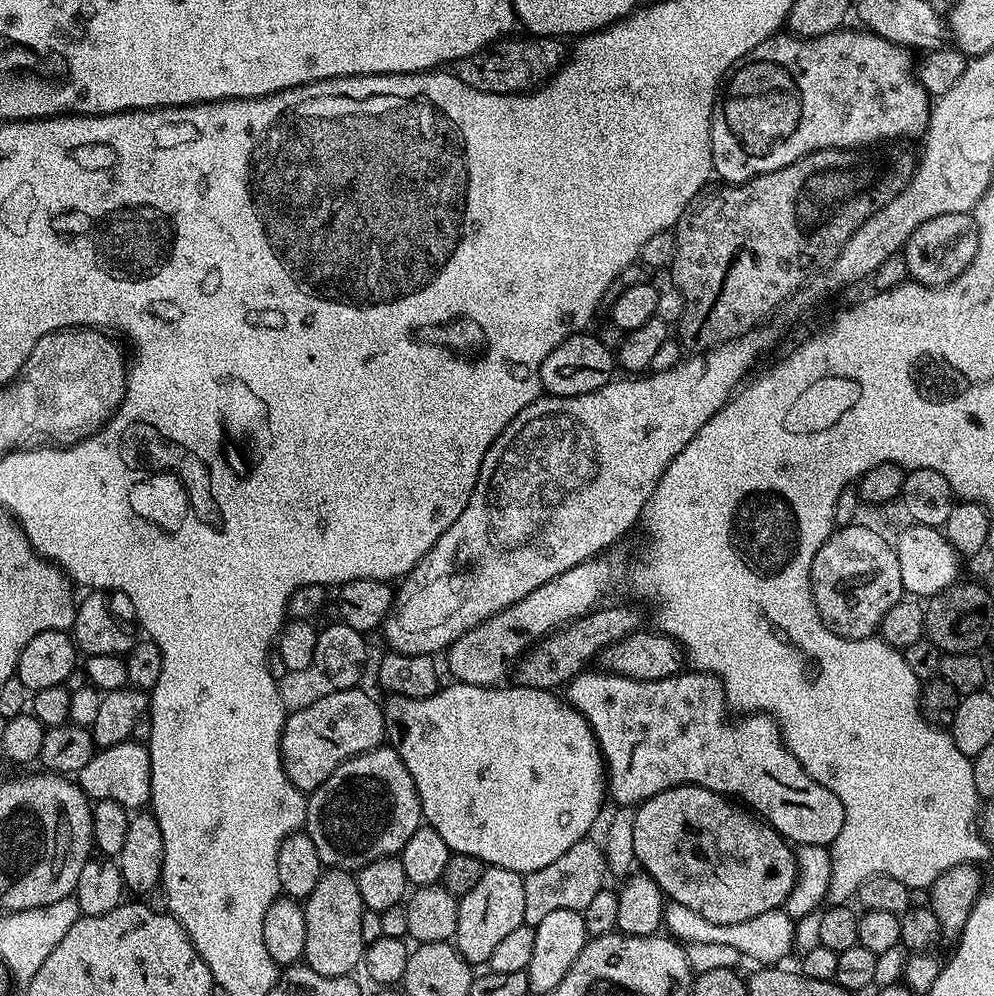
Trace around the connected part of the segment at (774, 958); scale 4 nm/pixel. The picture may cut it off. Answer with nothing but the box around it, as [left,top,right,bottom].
[663,901,795,966]

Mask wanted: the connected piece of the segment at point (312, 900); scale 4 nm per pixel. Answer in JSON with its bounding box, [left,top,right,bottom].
[303,868,365,977]

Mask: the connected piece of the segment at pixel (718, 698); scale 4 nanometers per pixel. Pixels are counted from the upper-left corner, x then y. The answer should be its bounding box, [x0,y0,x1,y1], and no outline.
[566,670,844,845]

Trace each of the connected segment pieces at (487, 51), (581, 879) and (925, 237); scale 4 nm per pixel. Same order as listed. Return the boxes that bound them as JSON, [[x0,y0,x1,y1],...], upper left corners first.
[[454,36,566,96],[524,838,606,927],[902,212,978,288]]

